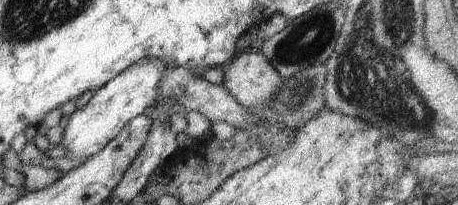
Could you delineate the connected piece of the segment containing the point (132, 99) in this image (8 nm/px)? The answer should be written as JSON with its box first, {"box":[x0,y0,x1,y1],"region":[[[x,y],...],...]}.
{"box":[60,60,166,157],"region":[[[162,60],[136,62],[97,89],[88,103],[69,117],[60,142],[66,149],[64,157],[92,157],[102,151],[124,129],[126,123],[142,115],[150,105],[156,103],[156,99],[160,100],[158,85],[166,67]]]}

